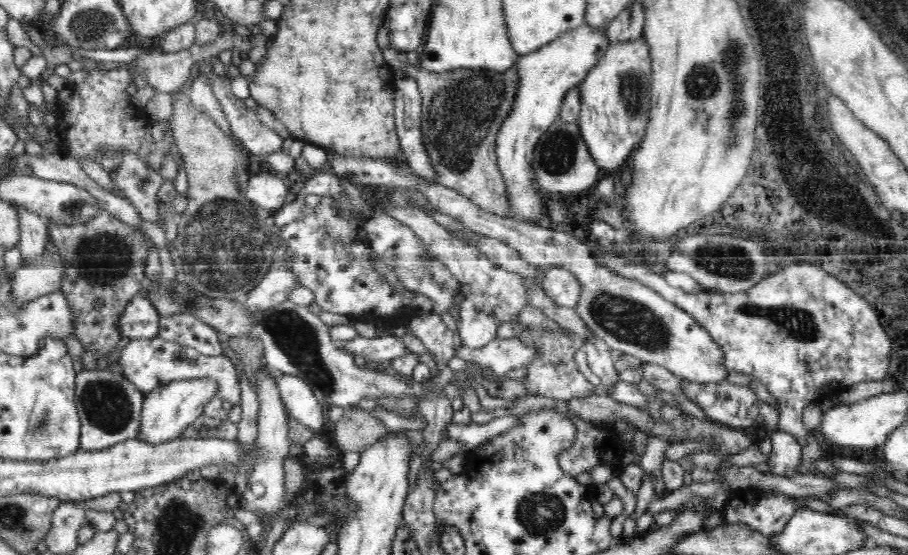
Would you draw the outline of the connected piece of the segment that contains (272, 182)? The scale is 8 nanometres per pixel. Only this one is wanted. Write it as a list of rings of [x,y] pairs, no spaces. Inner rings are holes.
[[[274,172],[252,174],[247,182],[244,195],[256,208],[267,208],[274,214],[291,199],[288,186]]]

